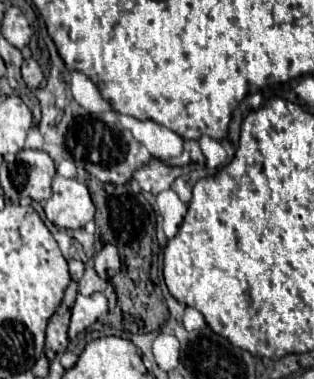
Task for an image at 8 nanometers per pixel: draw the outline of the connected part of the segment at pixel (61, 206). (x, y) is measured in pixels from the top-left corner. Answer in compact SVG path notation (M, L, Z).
M56 174L52 180L52 192L52 198L44 202L44 214L54 226L76 230L94 218L94 204L84 182Z

